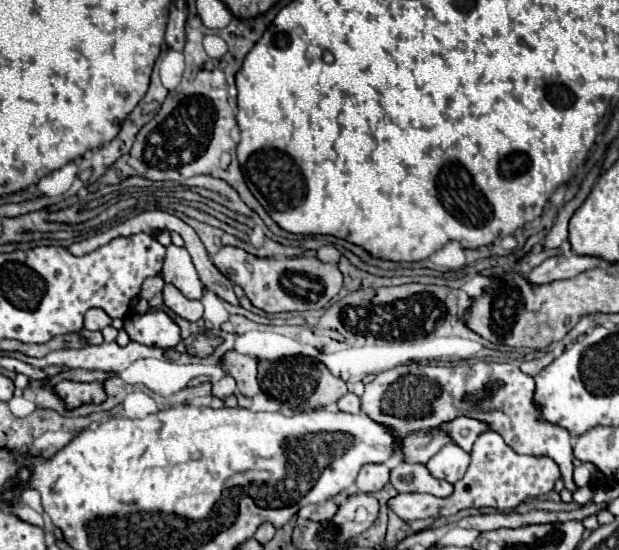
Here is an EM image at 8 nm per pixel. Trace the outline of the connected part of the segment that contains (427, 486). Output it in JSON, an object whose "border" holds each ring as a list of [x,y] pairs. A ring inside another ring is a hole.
{"border":[[[400,462],[390,474],[390,484],[398,492],[428,492],[440,498],[446,498],[452,494],[452,484],[448,484],[446,480],[434,478],[424,464]]]}

